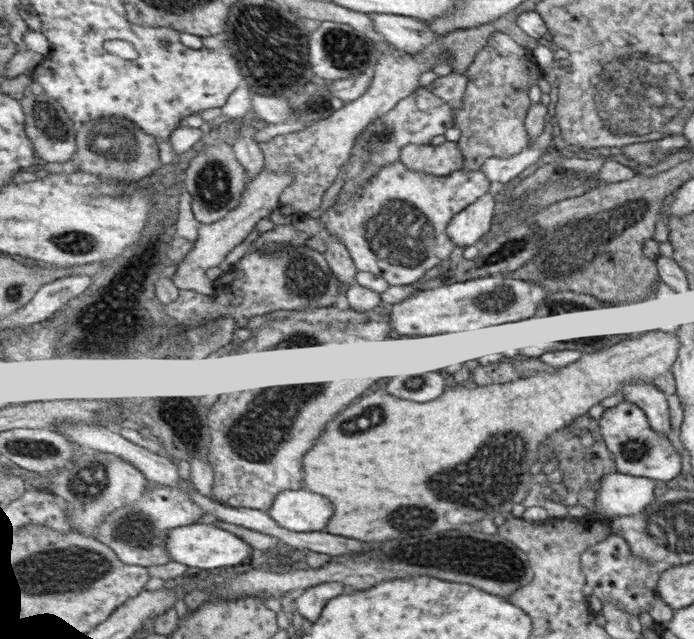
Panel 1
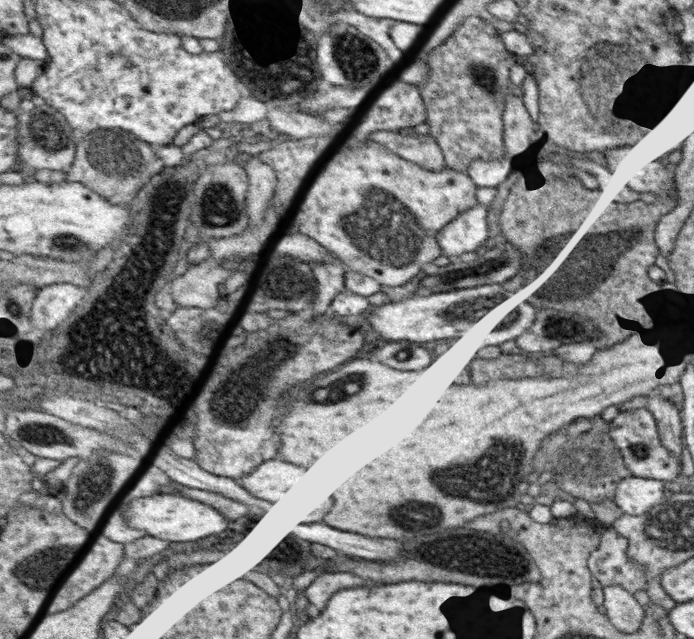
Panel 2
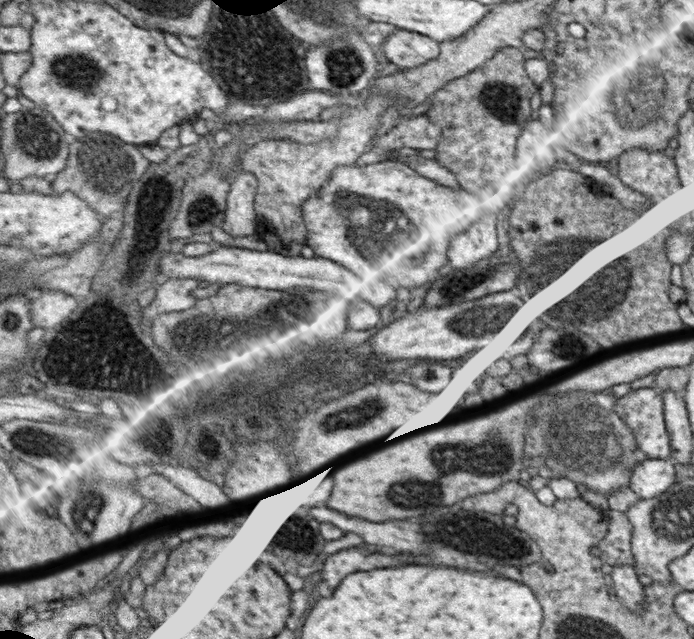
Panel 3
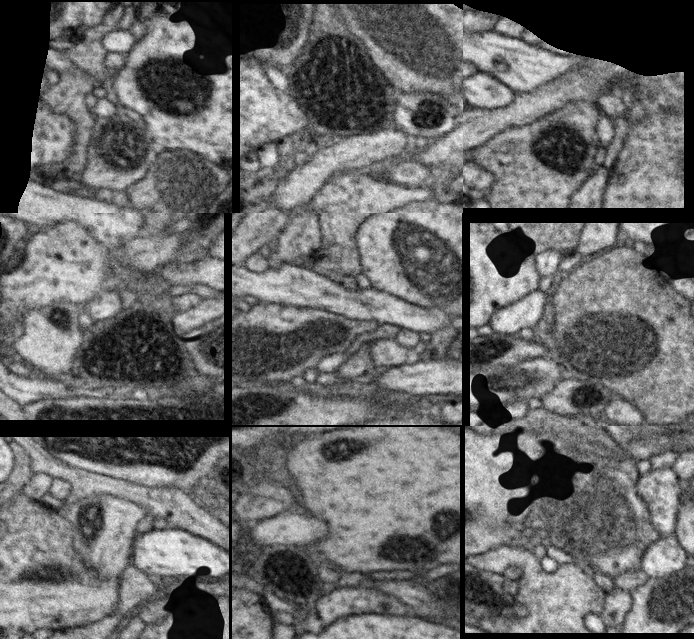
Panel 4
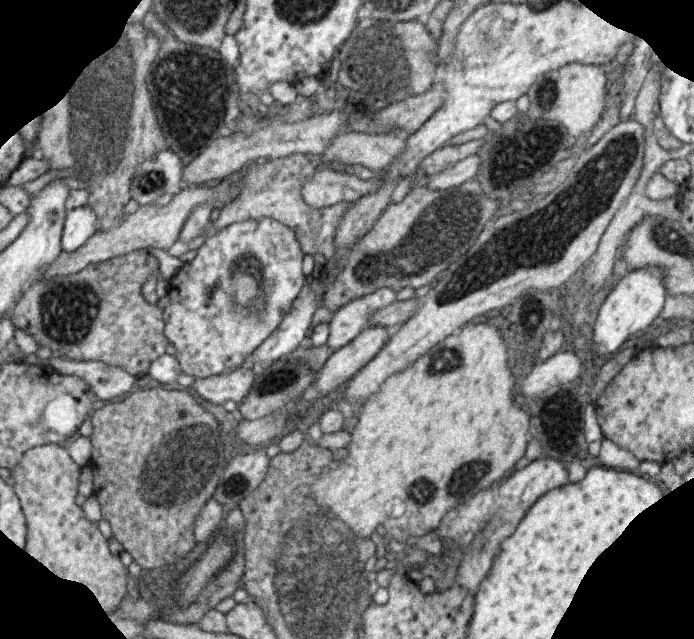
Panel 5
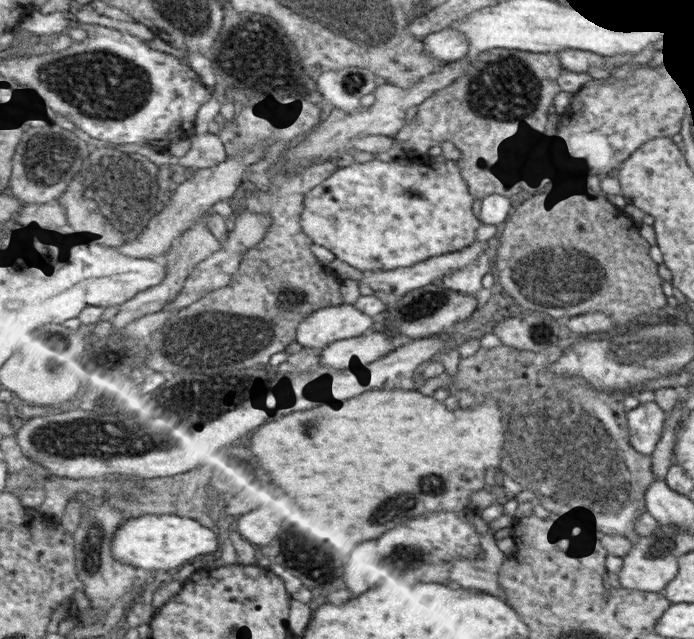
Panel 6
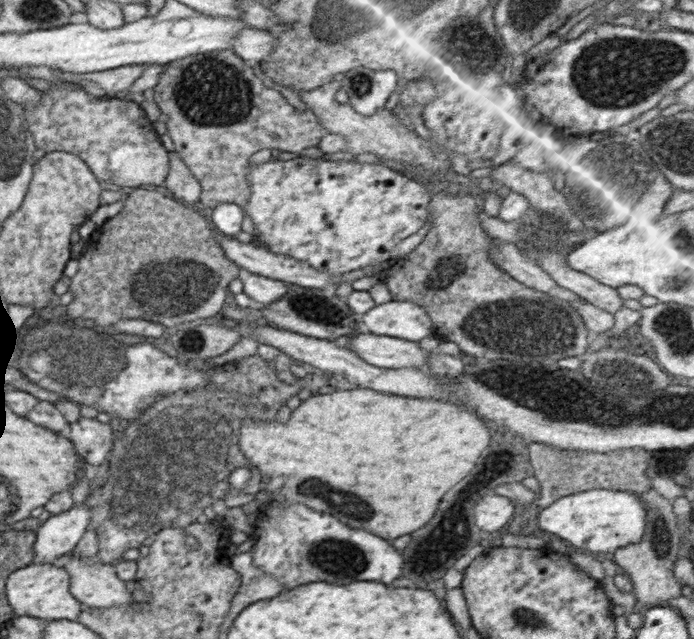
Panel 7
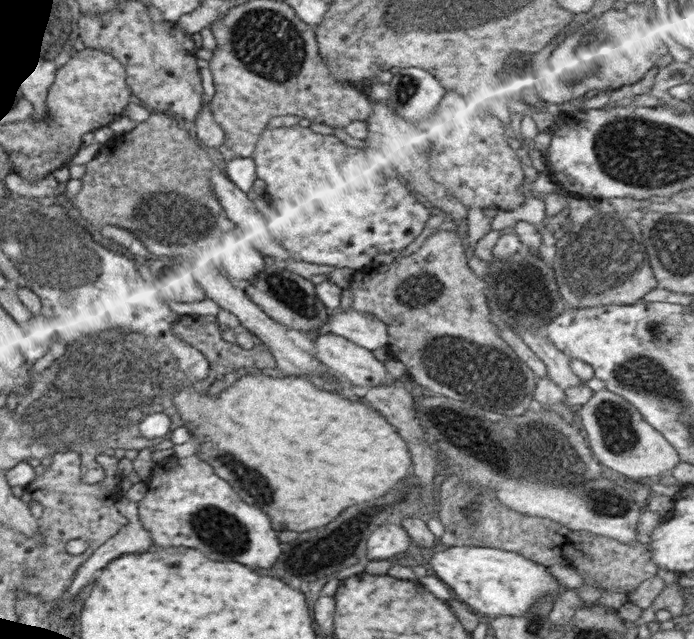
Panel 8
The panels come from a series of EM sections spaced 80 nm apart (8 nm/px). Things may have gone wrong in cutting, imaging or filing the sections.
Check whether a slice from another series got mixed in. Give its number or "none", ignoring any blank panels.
none

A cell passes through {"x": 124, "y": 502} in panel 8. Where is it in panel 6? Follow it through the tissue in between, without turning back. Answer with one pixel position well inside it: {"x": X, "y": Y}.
{"x": 481, "y": 574}

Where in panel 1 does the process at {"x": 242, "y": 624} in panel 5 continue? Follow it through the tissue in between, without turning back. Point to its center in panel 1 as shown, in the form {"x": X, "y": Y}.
{"x": 639, "y": 451}

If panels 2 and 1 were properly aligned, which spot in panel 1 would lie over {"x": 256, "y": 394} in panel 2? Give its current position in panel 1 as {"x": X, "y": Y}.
{"x": 278, "y": 427}

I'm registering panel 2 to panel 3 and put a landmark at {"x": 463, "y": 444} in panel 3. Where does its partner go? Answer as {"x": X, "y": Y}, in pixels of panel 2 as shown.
{"x": 466, "y": 471}

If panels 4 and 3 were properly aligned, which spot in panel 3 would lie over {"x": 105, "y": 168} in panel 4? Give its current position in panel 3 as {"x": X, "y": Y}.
{"x": 23, "y": 166}

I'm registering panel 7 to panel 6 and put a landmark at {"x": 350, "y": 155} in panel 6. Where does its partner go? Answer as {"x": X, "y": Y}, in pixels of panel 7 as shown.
{"x": 370, "y": 150}

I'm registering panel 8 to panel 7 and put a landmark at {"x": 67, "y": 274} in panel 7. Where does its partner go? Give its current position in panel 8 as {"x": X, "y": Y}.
{"x": 73, "y": 171}

